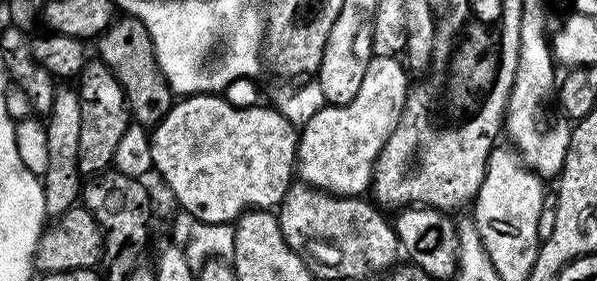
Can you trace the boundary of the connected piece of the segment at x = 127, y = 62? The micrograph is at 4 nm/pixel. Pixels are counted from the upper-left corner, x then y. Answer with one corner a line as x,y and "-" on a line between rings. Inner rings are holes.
121,16
112,22
109,29
100,34
98,44
100,44
99,60
104,61
106,67
110,67
114,79
118,79
128,100
131,120
137,125
155,127
172,109
174,94
158,67
152,50
152,40
146,27
142,27
137,17

